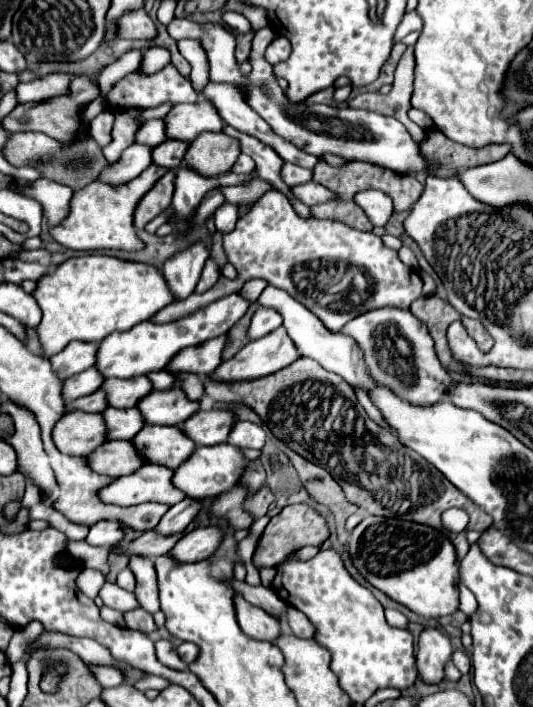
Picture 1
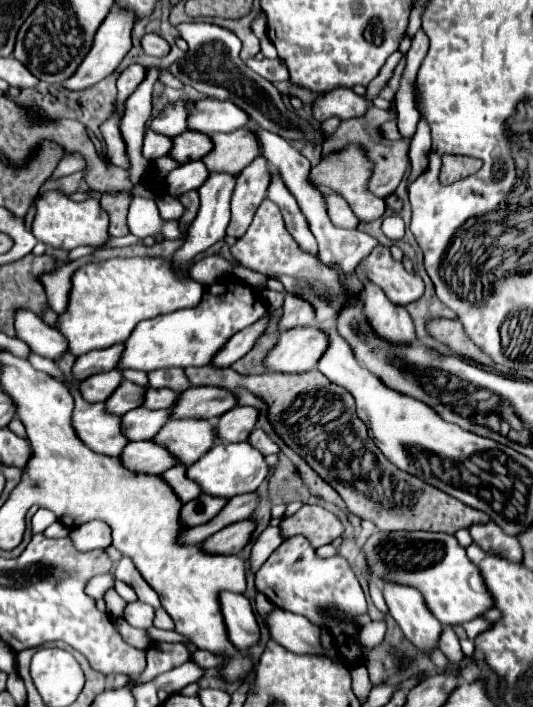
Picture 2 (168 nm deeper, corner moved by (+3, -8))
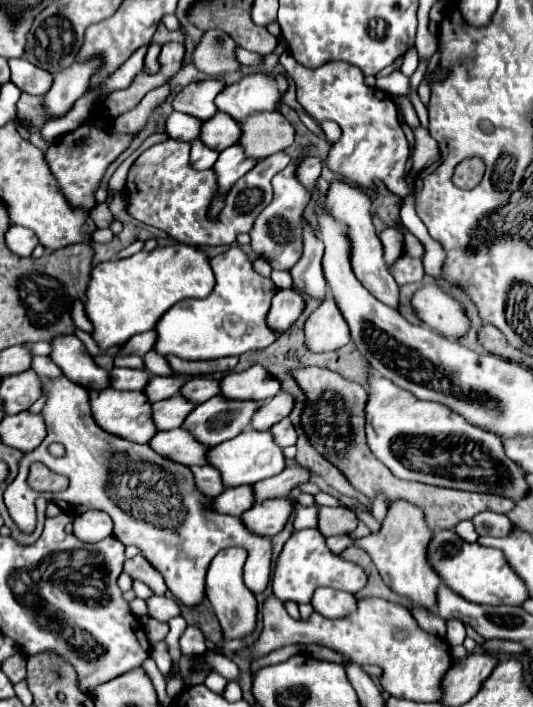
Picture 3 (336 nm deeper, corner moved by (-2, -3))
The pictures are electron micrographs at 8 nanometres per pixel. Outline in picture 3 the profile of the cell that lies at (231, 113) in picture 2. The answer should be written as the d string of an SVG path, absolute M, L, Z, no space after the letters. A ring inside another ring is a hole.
M256 73L242 81L224 87L216 97L218 111L230 115L234 121L246 119L246 115L258 111L274 111L276 101L286 91L288 83L284 77Z

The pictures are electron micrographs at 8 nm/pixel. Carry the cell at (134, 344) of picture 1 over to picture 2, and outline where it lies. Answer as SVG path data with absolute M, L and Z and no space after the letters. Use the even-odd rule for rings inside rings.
M241 280L215 282L207 286L203 300L195 308L175 310L151 320L143 320L135 326L133 334L125 342L125 352L119 364L121 368L133 370L159 370L159 368L189 368L207 366L213 356L227 344L227 340L239 330L251 326L261 316L265 316L267 304L253 286Z

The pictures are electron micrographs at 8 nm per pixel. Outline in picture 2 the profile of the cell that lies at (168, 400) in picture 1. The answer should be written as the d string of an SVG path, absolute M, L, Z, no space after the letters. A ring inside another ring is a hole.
M199 386L181 392L181 400L177 402L177 408L173 408L171 418L219 418L233 406L237 406L237 398L231 390L217 386Z

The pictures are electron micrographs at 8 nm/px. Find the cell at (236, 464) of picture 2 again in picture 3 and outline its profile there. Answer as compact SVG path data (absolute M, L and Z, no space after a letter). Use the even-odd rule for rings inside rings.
M248 429L236 435L234 439L208 449L208 463L220 471L224 487L238 487L238 485L252 485L266 477L278 475L284 469L284 455L282 449L272 441L270 431Z

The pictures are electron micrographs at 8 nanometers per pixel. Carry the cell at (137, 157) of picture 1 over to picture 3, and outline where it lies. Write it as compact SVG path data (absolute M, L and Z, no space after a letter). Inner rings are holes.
M174 111L164 125L164 133L170 139L178 139L178 141L194 141L200 133L200 121L190 117L190 115L182 115L178 111Z

